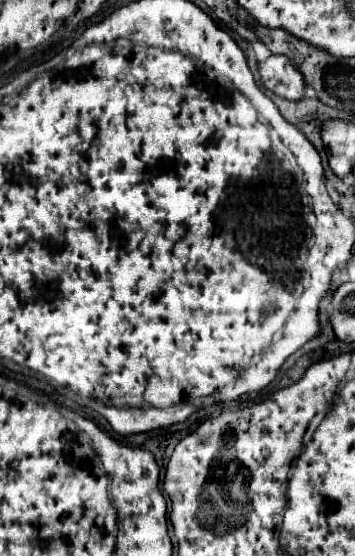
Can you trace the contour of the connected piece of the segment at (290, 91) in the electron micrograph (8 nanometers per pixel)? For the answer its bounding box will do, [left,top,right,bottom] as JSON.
[259,54,305,100]

